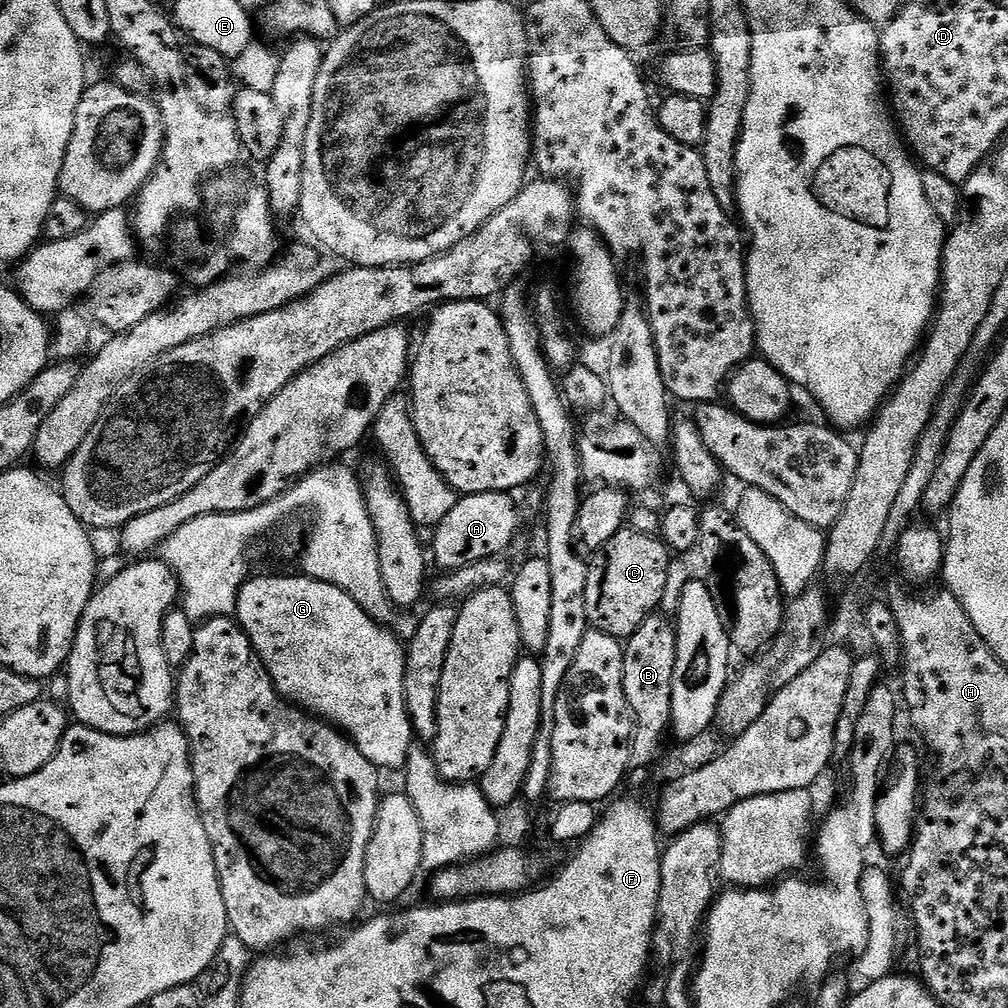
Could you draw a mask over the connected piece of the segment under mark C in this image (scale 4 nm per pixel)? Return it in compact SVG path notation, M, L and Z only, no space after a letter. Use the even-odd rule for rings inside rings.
M622 530L593 556L596 557L588 564L586 578L588 623L595 631L610 634L623 642L663 605L670 550L659 536Z

